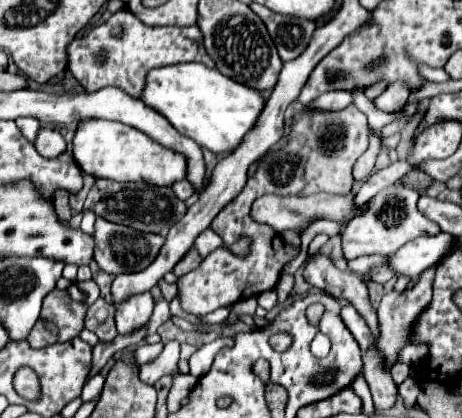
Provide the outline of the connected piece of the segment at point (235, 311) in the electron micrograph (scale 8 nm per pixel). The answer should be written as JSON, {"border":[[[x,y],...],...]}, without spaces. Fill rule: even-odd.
{"border":[[[255,297],[255,299],[245,299],[245,303],[237,303],[237,305],[233,305],[231,315],[229,315],[229,321],[237,321],[237,315],[241,315],[241,313],[253,315],[255,309],[257,309],[257,297]]]}

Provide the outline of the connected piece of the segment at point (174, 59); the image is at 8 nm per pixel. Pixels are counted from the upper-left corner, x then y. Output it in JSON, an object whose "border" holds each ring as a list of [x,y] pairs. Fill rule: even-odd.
{"border":[[[127,9],[113,13],[103,25],[89,31],[85,37],[75,37],[67,51],[67,69],[83,85],[85,91],[99,91],[101,87],[119,87],[127,95],[141,95],[147,71],[155,67],[199,61],[215,67],[203,47],[203,35],[197,25],[191,27],[149,27],[141,23]],[[97,53],[105,53],[105,61],[97,61]]]}

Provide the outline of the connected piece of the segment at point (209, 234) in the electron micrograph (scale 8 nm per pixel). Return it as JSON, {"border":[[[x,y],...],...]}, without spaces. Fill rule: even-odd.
{"border":[[[207,229],[203,235],[199,237],[199,240],[197,239],[196,247],[201,257],[205,258],[211,251],[215,251],[217,247],[221,247],[221,243],[223,243],[223,241],[219,239],[219,235],[217,235],[215,231]]]}

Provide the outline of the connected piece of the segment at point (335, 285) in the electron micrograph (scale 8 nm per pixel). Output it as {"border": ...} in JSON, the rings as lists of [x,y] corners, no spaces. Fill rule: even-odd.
{"border":[[[315,253],[307,259],[305,271],[303,271],[303,279],[317,287],[323,289],[325,293],[333,295],[333,297],[341,297],[351,301],[351,305],[365,317],[365,321],[369,323],[371,331],[375,337],[379,337],[379,323],[377,323],[377,311],[371,307],[369,297],[367,297],[367,287],[361,275],[353,275],[349,271],[339,271],[333,261],[323,255],[323,253]]]}

